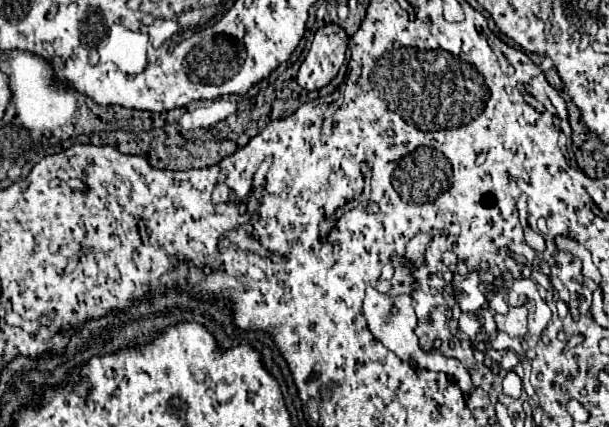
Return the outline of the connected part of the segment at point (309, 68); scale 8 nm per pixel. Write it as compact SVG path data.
M327 24L315 32L307 58L303 60L297 84L303 90L321 90L339 72L347 52L347 34L337 24Z

